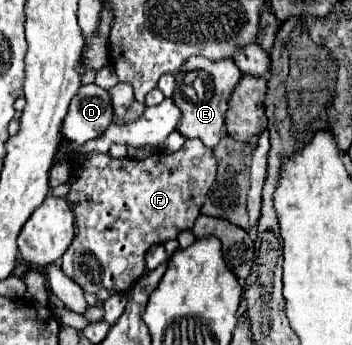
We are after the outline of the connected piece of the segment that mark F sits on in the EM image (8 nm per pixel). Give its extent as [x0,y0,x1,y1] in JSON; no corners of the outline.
[62,138,218,292]

